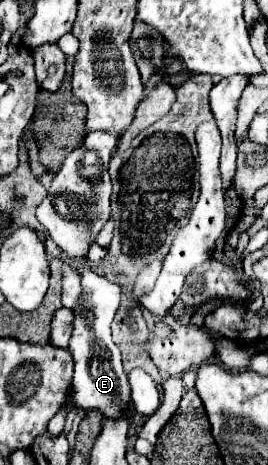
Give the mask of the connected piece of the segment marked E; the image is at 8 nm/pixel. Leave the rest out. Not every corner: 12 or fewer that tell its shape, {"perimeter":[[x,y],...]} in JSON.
{"perimeter":[[82,269],[68,351],[74,399],[112,419],[132,409],[110,323],[122,287]]}

